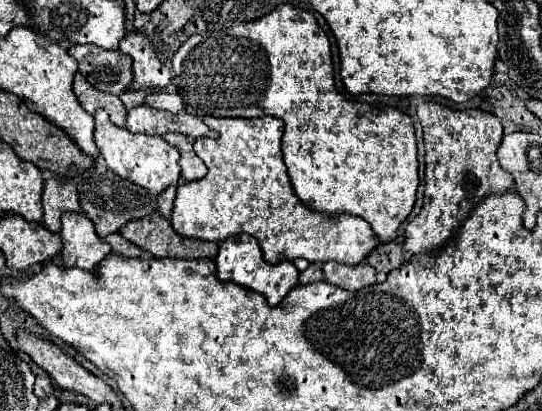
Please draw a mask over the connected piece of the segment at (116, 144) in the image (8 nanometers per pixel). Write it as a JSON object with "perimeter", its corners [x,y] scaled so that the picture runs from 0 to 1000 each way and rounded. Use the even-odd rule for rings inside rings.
{"perimeter":[[[181,268],[173,277],[177,316],[173,341],[185,365],[185,380],[196,389],[196,404],[214,418],[218,428],[266,453],[277,472],[295,472],[310,453],[325,453],[332,438],[332,404],[328,404],[328,365],[314,355],[299,331],[277,326],[244,326],[236,311],[221,311],[203,297],[199,273]]]}

